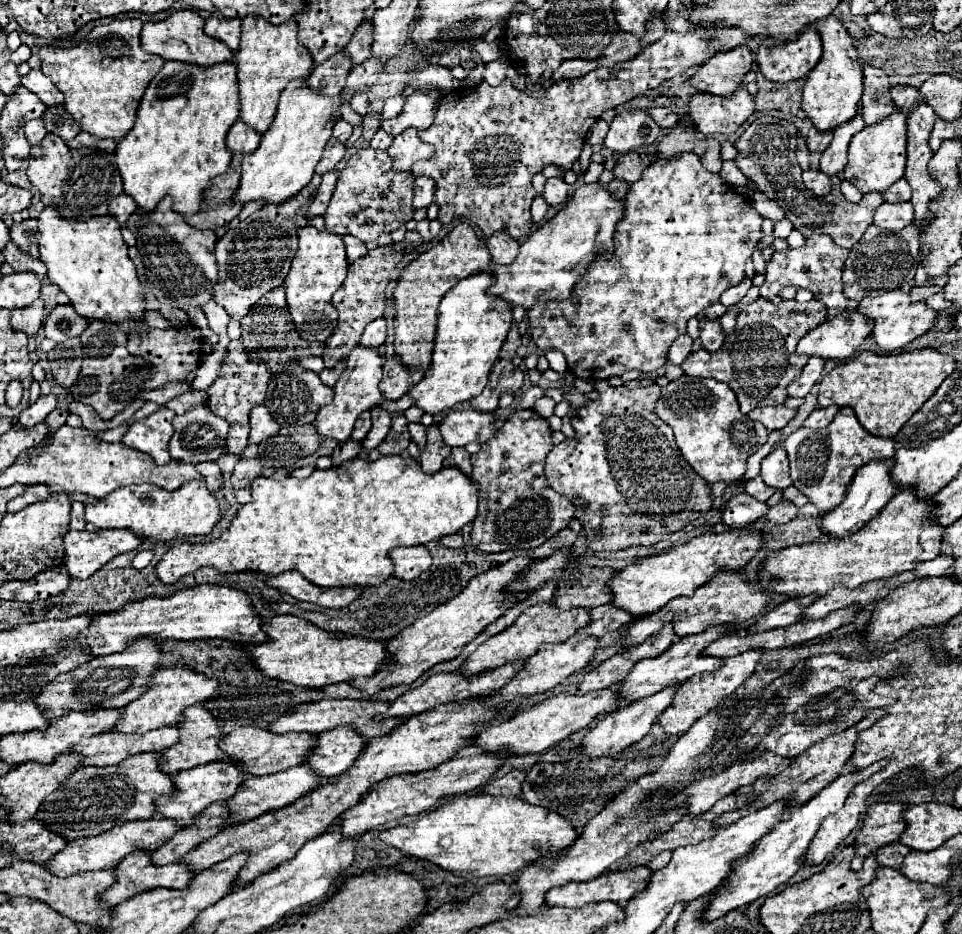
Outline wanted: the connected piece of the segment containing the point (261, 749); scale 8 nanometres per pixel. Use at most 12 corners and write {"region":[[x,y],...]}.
{"region":[[239,727],[219,747],[251,775],[303,765],[309,733]]}

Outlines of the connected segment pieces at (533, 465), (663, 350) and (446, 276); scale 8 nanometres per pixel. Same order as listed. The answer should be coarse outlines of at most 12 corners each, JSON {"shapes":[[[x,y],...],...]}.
{"shapes":[[[515,411],[471,455],[473,547],[535,549],[575,509],[553,491],[551,429]],[[695,153],[651,163],[613,255],[529,309],[601,381],[665,365],[745,277],[751,199]],[[469,223],[399,275],[395,353],[431,365],[437,307],[491,253]]]}

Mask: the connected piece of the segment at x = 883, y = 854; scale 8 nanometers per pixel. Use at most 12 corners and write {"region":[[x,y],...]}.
{"region":[[895,841],[875,853],[879,865],[901,869],[909,847]]}

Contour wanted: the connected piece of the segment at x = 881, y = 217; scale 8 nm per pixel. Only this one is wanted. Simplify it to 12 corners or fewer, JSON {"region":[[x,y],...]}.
{"region":[[885,203],[875,225],[899,231],[913,225],[913,205]]}

